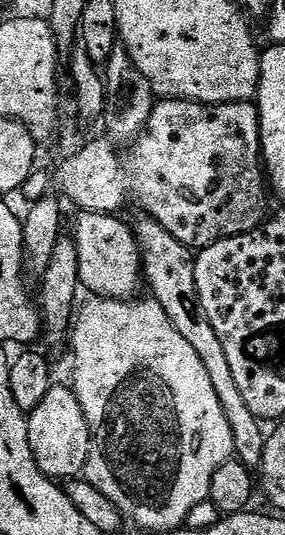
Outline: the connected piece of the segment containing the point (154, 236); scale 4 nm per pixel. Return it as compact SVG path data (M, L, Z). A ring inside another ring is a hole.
M147 215L140 217L138 224L132 225L133 235L137 237L137 248L141 251L141 270L144 283L149 283L152 299L167 314L171 326L183 334L183 339L195 350L199 356L199 362L203 364L210 386L214 388L214 396L218 399L219 406L225 415L226 422L230 426L233 435L233 450L236 459L240 460L246 468L253 470L261 463L263 446L266 433L261 432L262 421L258 420L251 410L247 410L247 404L239 394L239 388L235 386L235 380L231 378L230 367L227 366L227 356L223 350L223 344L215 334L211 322L203 314L203 310L197 304L197 287L195 286L195 259L194 249L189 248L183 242L179 242L159 222L155 222Z

